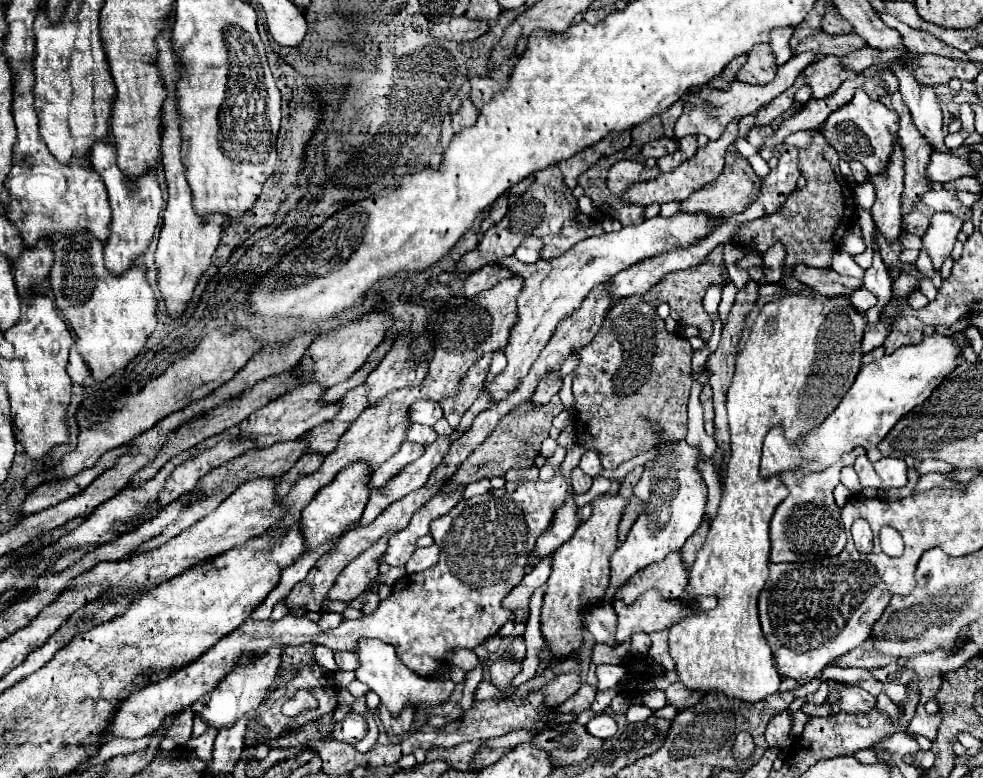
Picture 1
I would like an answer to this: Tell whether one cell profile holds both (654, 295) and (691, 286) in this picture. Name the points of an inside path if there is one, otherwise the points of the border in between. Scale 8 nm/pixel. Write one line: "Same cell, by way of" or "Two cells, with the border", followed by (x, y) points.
Same cell, by way of (657, 289), (670, 289)

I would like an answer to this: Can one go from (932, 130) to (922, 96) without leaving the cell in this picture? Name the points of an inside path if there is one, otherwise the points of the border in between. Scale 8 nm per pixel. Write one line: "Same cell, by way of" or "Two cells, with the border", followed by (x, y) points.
Same cell, by way of (926, 113)

